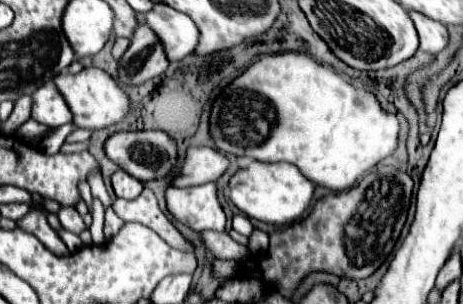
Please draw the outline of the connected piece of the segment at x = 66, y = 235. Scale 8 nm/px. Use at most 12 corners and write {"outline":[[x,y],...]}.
{"outline":[[58,229],[58,237],[74,253],[82,247],[76,233]]}

